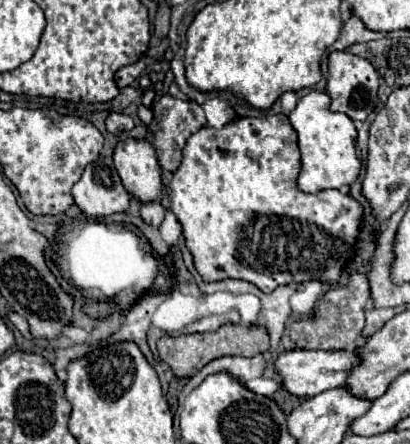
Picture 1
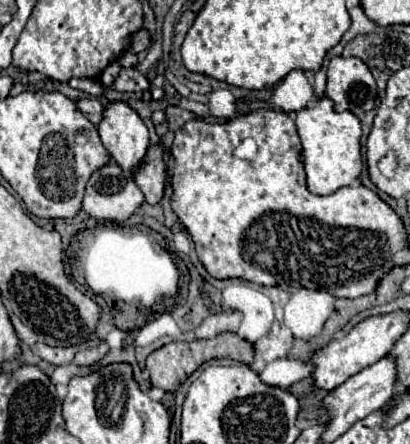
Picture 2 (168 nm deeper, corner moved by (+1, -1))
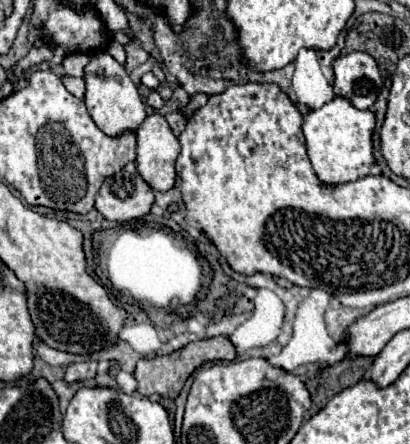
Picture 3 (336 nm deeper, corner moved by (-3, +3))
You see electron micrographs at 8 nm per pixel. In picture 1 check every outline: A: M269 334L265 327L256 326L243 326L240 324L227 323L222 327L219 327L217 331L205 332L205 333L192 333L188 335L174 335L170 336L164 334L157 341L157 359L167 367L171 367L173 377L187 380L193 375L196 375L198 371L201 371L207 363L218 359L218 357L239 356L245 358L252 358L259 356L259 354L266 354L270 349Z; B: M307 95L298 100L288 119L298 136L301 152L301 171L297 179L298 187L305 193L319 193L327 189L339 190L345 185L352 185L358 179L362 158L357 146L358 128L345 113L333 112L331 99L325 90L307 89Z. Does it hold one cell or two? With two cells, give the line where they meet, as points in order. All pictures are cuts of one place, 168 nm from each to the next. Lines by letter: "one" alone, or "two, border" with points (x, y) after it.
A: one
B: one

